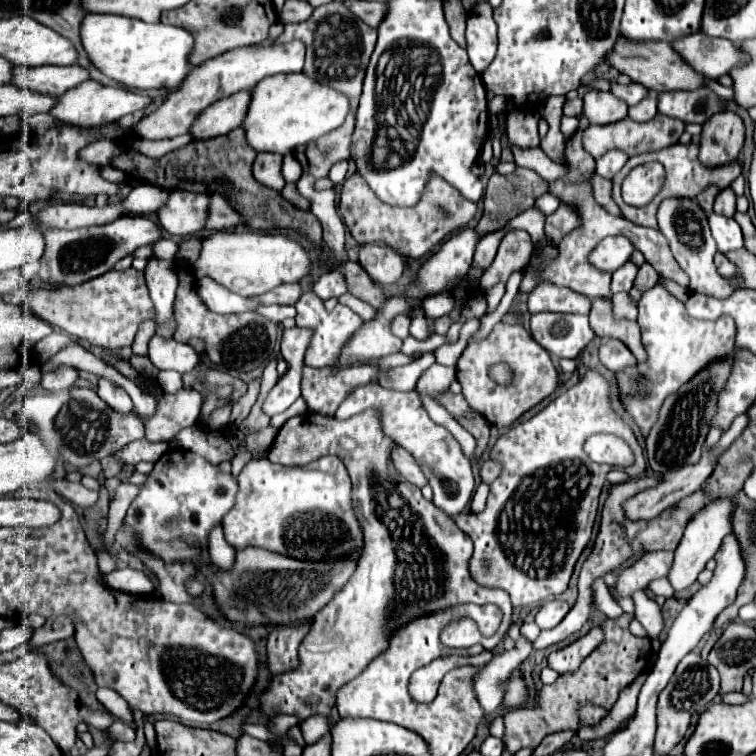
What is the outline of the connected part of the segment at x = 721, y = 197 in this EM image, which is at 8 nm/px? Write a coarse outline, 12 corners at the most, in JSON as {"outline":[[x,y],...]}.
{"outline":[[732,188],[720,190],[714,212],[732,216],[736,212],[736,194]]}

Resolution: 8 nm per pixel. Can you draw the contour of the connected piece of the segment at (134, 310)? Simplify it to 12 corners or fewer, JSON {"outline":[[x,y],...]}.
{"outline":[[144,272],[30,288],[36,316],[90,346],[132,346],[154,320]]}

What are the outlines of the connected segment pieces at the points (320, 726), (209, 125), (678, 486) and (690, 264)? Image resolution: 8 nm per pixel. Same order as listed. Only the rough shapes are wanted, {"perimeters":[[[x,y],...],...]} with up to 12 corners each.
{"perimeters":[[[326,716],[302,722],[306,744],[314,744],[330,730]],[[250,92],[220,98],[190,126],[194,140],[222,136],[238,126]],[[716,458],[662,474],[622,502],[628,520],[652,520],[702,488]],[[664,200],[660,232],[690,292],[720,300],[742,284],[714,266],[716,242],[696,200]]]}

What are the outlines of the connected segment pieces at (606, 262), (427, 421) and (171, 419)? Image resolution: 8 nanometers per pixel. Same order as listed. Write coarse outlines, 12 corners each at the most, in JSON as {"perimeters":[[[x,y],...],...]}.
{"perimeters":[[[624,236],[604,238],[588,262],[604,272],[624,266],[632,244]],[[360,386],[336,410],[378,410],[452,518],[474,492],[470,460],[418,392]],[[194,388],[158,398],[144,420],[146,440],[168,442],[196,424],[202,394]]]}

